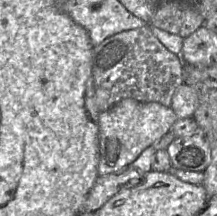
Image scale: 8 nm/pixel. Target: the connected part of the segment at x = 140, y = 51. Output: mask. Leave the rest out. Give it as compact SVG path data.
M149 25L106 38L92 51L92 77L99 112L126 98L170 107L176 88L184 83L184 65L180 56L171 53L154 36Z

